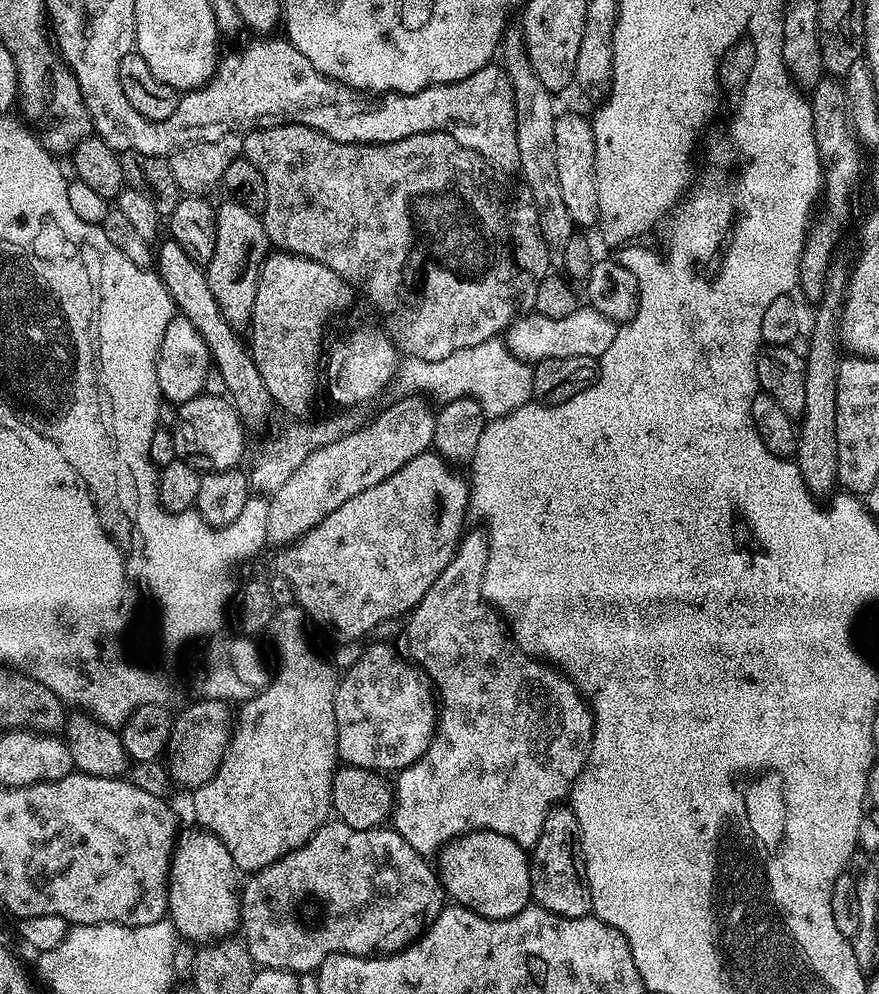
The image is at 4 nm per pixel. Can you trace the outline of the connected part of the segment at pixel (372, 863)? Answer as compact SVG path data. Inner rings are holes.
M339 818L326 822L303 844L293 847L278 860L265 863L261 872L249 871L246 878L252 882L252 936L304 936L304 968L311 973L319 969L322 962L329 959L328 952L344 951L348 958L364 958L367 952L384 952L391 954L412 944L417 937L432 923L432 920L445 908L446 893L440 882L437 869L428 865L429 861L395 834L379 836L376 828L358 830L342 823Z

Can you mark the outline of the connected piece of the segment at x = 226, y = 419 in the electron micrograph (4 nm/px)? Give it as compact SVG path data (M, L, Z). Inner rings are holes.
M197 394L195 398L175 409L176 421L170 424L174 450L179 459L187 461L197 470L208 470L211 464L216 464L212 471L222 472L227 470L224 464L229 464L231 468L237 467L232 460L237 464L241 463L236 452L244 452L246 433L237 409L228 405L224 399L223 395Z

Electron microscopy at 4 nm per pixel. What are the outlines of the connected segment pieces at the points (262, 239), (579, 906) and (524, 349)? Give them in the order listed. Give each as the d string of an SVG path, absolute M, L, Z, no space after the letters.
M224 204L216 208L216 245L214 258L206 265L210 290L222 310L222 314L231 322L232 327L240 330L250 320L254 304L256 283L260 277L260 265L270 248L270 241L264 232L264 225L259 215L251 216L249 206Z
M557 806L548 813L538 842L530 850L528 861L532 900L548 913L555 908L571 918L589 915L592 899L588 893L588 876L584 872L584 855L580 853L580 827L571 807Z
M578 306L574 314L566 314L566 318L546 318L535 310L529 312L529 316L517 315L506 329L508 348L527 362L571 356L602 357L610 350L610 342L614 342L618 331L617 321L606 318L606 314L591 306Z

